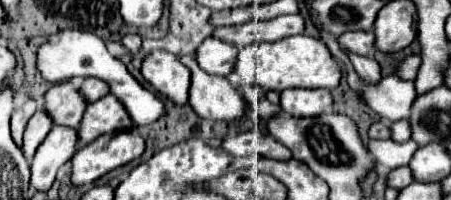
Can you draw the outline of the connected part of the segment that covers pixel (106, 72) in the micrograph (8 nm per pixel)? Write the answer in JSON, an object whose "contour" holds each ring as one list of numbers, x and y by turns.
{"contour":[[63,30,55,36,51,36,41,48,39,48,39,54,37,54,37,68,41,72,41,76,53,84,57,82,65,82,65,80,71,80,75,76,97,76,105,82,109,82,111,86,111,94,117,96,123,106,127,108,129,116,133,118,135,124,153,124,157,122,163,114,165,114,165,104,163,100,153,94,151,90,143,88,125,68,123,62,119,62,117,58,113,58,105,46,105,42,91,34,91,32,83,32,83,30]]}

